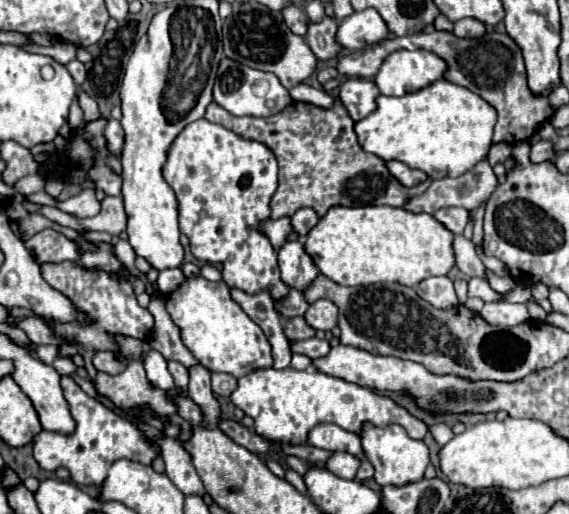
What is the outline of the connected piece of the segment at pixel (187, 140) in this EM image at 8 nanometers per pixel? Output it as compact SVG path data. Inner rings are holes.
M205 118L201 120L195 120L191 124L187 124L179 136L173 140L173 144L169 146L169 152L167 152L167 162L163 164L163 178L167 180L167 184L173 188L175 196L177 196L177 202L179 202L179 230L189 238L189 244L191 244L191 252L197 260L201 262L209 262L209 264L215 264L215 266L221 266L221 274L223 274L223 282L229 286L229 288L239 288L247 294L257 294L261 290L271 290L273 298L279 300L283 298L289 288L279 280L279 268L277 268L277 260L275 260L275 250L273 246L269 244L269 240L257 230L259 222L261 220L267 220L269 218L269 202L271 202L271 196L275 194L275 188L277 188L277 160L273 156L273 152L265 146L265 144L259 144L255 140L243 140L241 136L235 136L231 130L215 124L215 122L209 122Z

